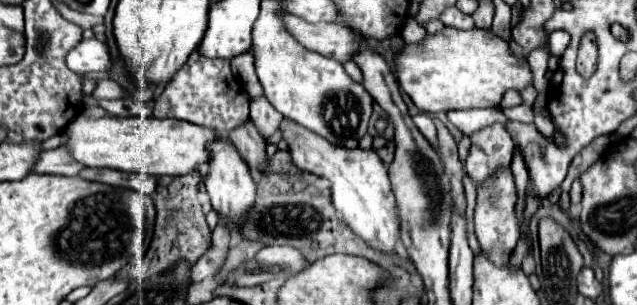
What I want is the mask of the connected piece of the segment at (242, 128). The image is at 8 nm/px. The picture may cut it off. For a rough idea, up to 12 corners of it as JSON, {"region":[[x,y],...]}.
{"region":[[248,119],[230,131],[230,141],[252,169],[266,169],[266,143]]}

